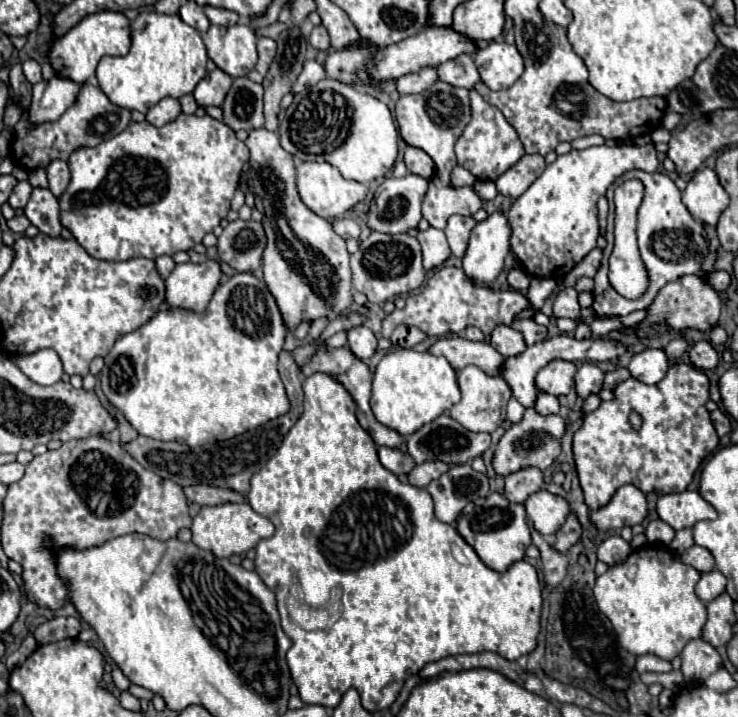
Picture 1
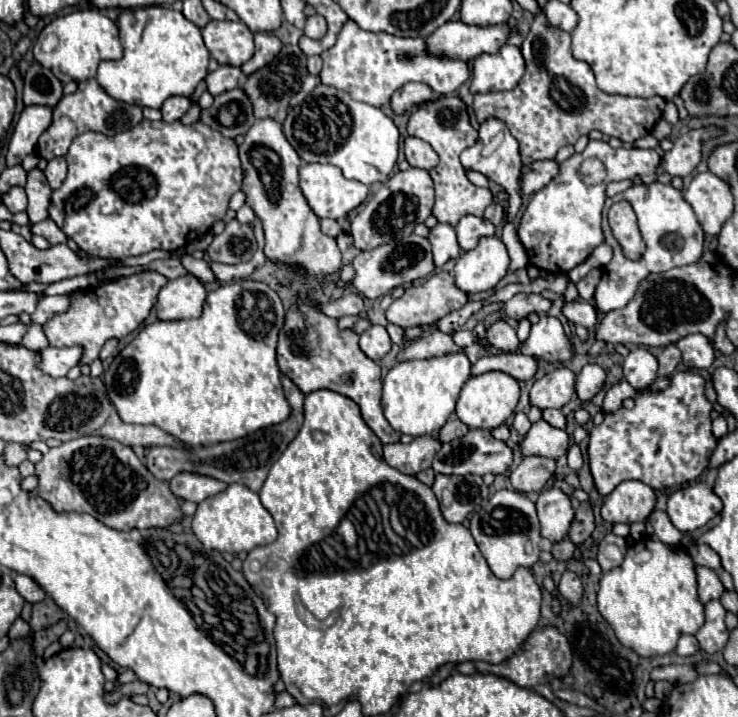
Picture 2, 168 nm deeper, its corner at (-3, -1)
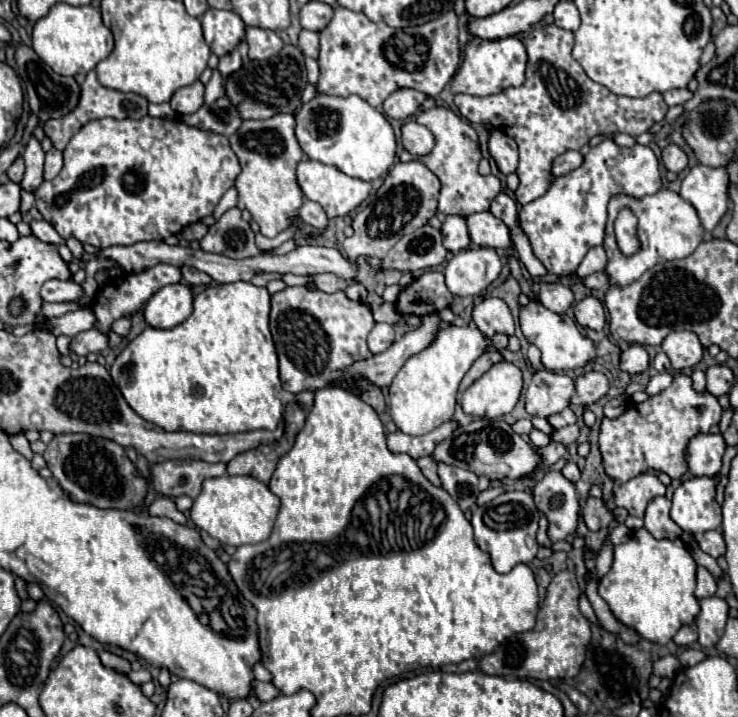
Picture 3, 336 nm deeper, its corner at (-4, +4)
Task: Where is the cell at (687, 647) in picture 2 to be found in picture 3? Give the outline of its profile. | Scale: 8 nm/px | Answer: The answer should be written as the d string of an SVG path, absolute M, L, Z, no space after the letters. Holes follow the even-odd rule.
M684 625L684 627L674 635L674 643L680 645L680 647L694 645L696 639L698 639L698 633L696 633L696 627L694 627L694 625Z

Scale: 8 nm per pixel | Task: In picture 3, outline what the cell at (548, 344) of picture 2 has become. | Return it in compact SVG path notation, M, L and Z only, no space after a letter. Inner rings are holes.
M530 301L526 307L520 307L520 327L528 343L536 345L542 351L542 365L550 371L566 371L584 367L590 359L596 357L596 347L590 339L586 339L576 321L572 321L568 315L558 315L538 301Z

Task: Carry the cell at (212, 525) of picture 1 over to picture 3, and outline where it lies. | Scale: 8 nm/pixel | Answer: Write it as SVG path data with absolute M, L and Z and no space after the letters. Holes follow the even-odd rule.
M228 475L228 477L216 477L206 479L202 493L194 499L194 505L190 509L190 519L194 525L210 537L218 539L222 545L246 545L246 543L262 543L266 537L270 537L276 515L278 515L280 499L270 493L270 489L248 475Z

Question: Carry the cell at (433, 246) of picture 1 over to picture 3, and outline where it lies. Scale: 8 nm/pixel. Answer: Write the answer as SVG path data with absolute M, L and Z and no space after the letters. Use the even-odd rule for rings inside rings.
M448 215L440 227L440 233L442 233L442 245L450 253L458 253L470 245L466 219L460 215Z

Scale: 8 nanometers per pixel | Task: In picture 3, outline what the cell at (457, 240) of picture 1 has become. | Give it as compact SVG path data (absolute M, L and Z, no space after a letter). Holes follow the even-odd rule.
M474 213L466 217L470 239L476 245L482 247L494 247L494 249L506 249L510 247L510 231L508 227L496 219L492 213Z

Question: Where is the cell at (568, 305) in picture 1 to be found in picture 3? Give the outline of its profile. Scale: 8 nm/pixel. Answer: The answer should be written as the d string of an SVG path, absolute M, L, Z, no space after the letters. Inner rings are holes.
M586 297L578 303L574 303L574 317L586 329L600 331L606 325L604 305L596 297Z

